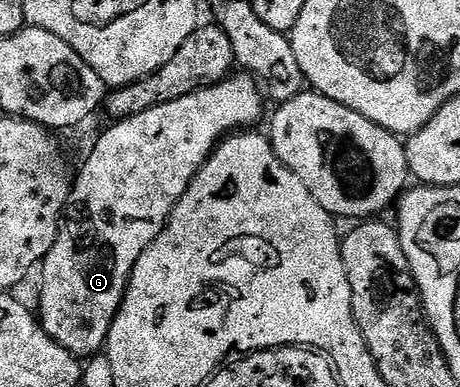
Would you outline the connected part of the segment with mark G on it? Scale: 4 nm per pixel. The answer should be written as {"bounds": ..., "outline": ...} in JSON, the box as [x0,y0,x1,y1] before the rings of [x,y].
{"bounds":[36,71,264,359],"outline":[[[245,71],[235,72],[233,75],[225,77],[222,81],[217,81],[214,85],[203,85],[201,89],[192,91],[192,95],[184,95],[180,99],[172,99],[172,103],[160,103],[160,107],[152,107],[135,117],[129,117],[123,121],[114,121],[111,129],[106,129],[102,133],[102,138],[90,149],[90,154],[86,157],[86,162],[82,165],[82,170],[77,170],[76,176],[72,181],[70,200],[64,210],[65,220],[58,226],[56,243],[48,251],[48,255],[40,263],[40,273],[42,269],[42,286],[38,289],[38,309],[36,316],[42,326],[42,330],[48,334],[60,347],[64,347],[68,352],[73,353],[79,359],[89,359],[95,354],[103,352],[106,340],[110,334],[110,328],[114,322],[114,316],[118,314],[118,308],[122,305],[122,300],[126,294],[126,284],[130,281],[132,271],[144,255],[144,251],[160,235],[162,228],[168,223],[176,203],[188,191],[192,179],[200,171],[200,167],[210,158],[219,141],[235,131],[245,130],[247,127],[254,127],[262,117],[262,101],[264,93],[260,88],[259,82]]]}

